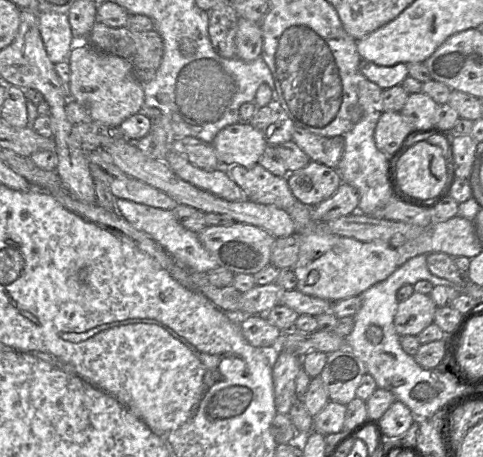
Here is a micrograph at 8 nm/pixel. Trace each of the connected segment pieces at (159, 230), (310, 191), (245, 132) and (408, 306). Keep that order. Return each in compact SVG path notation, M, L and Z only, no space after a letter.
M117 198L115 201L116 211L118 211L124 219L134 228L147 233L180 265L189 271L207 273L219 266L217 261L212 258L210 253L202 245L197 233L185 228L177 220L172 210L160 209L120 198Z
M315 161L289 172L286 179L295 198L309 207L330 198L343 182L337 169Z
M242 121L220 130L211 144L220 166L225 168L233 165L254 166L268 146L263 131Z
M413 292L402 302L398 302L394 316L394 328L400 336L417 336L434 321L436 304L430 295Z

